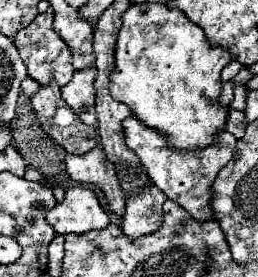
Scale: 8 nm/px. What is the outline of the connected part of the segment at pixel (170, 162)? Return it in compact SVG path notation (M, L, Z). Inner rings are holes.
M128 117L122 125L126 131L126 143L140 157L140 163L148 171L148 177L154 181L154 185L160 191L164 191L166 197L170 197L172 201L182 205L196 221L204 223L204 221L214 219L212 185L214 185L218 171L232 159L238 139L234 135L230 135L228 131L218 131L214 135L214 145L208 145L206 149L180 151L180 149L174 149L170 145L170 141L166 141L166 137L162 137L162 133L158 133L156 129L140 125L140 121L136 117Z

